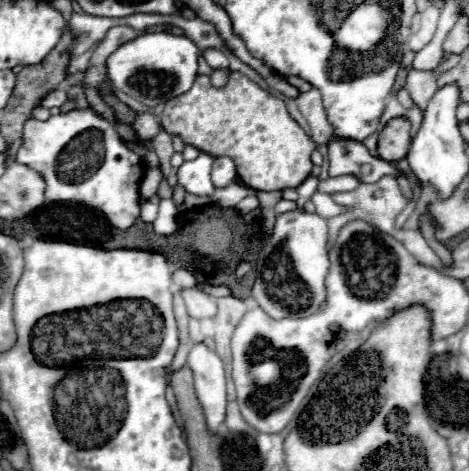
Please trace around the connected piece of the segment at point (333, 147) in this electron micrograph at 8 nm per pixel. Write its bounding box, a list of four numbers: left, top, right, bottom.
[328,137,398,183]

